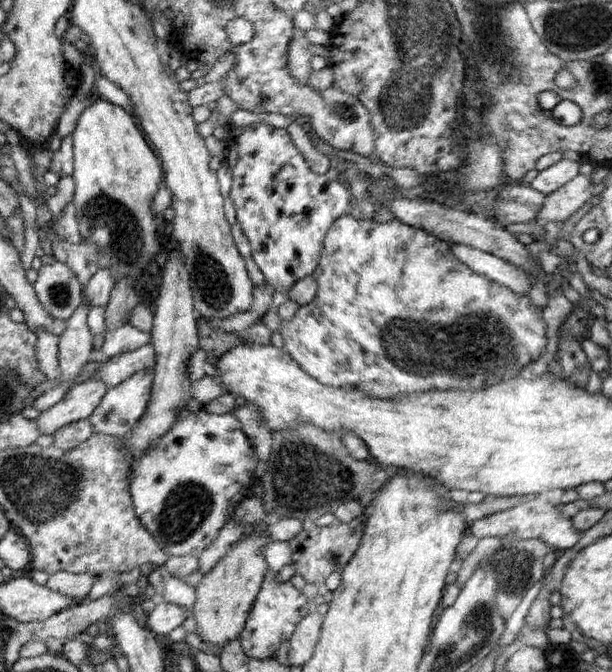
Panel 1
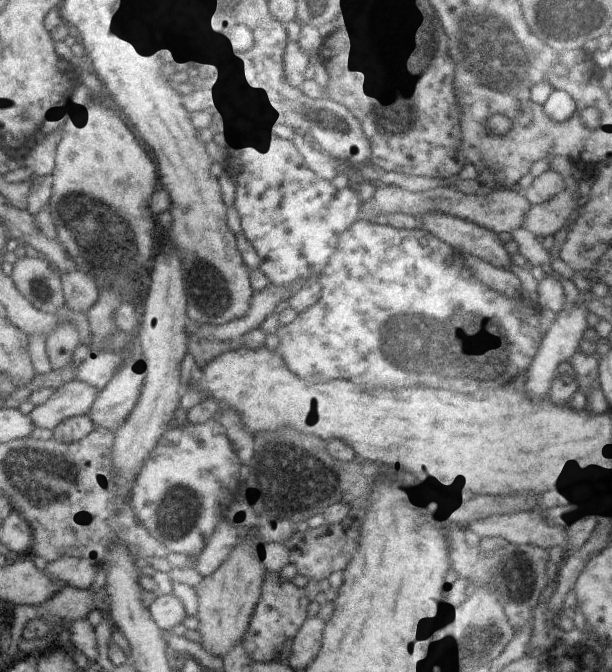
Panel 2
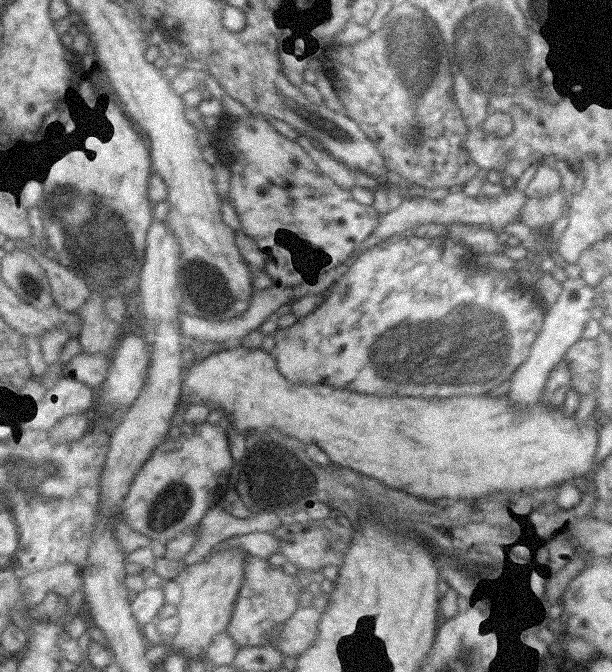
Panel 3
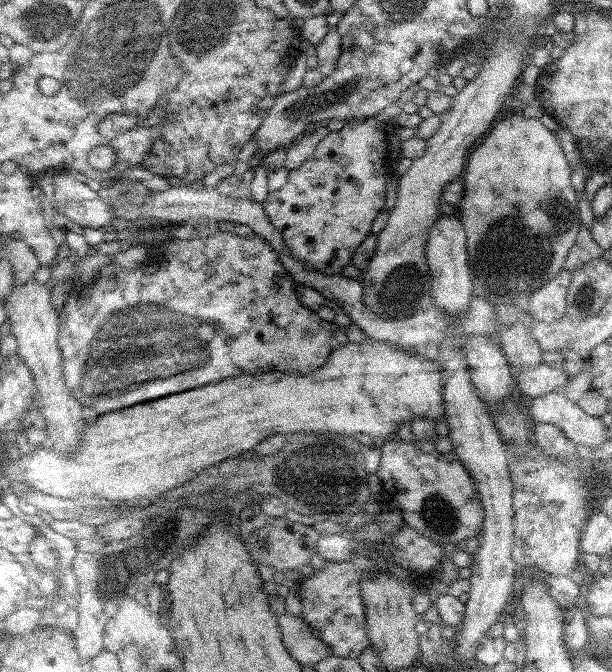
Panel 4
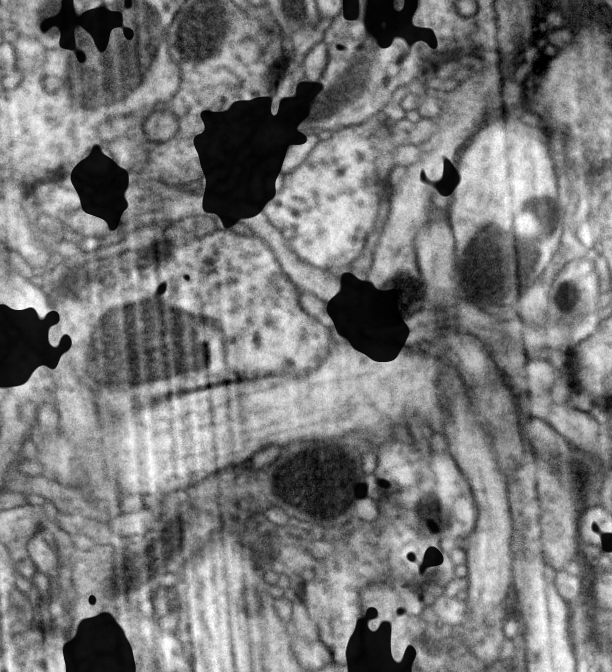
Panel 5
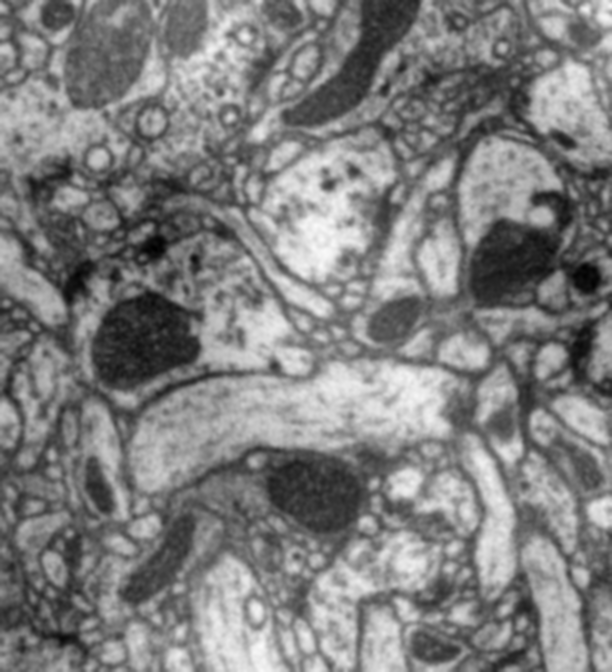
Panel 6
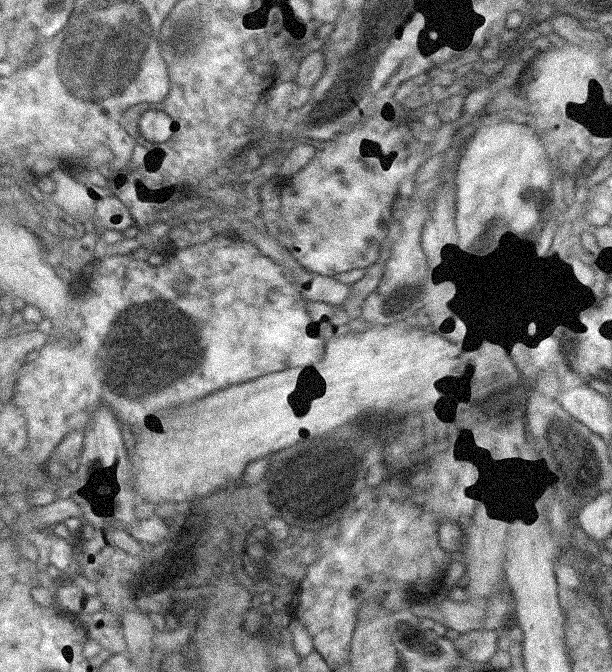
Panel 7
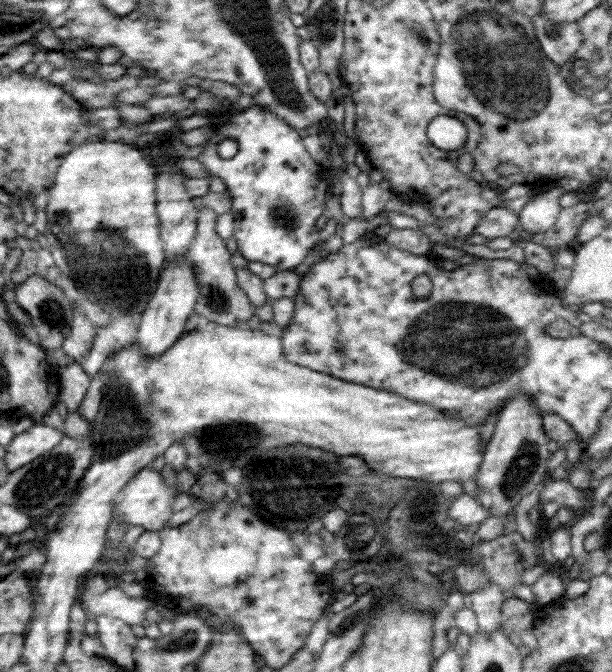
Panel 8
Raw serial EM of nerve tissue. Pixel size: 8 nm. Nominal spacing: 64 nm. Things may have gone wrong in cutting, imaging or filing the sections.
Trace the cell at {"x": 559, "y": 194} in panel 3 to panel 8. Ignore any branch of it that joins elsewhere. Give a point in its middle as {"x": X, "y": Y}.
{"x": 499, "y": 222}

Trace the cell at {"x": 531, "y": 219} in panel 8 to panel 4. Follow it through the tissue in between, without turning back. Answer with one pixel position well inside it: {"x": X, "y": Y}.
{"x": 67, "y": 190}

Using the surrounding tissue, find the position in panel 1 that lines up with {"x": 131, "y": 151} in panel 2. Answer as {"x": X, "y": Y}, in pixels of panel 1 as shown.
{"x": 139, "y": 151}

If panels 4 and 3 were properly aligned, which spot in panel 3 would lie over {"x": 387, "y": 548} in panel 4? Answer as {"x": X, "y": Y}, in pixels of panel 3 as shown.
{"x": 217, "y": 539}

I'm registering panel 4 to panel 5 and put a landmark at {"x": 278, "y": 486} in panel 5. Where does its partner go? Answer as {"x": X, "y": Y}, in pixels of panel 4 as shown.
{"x": 278, "y": 478}

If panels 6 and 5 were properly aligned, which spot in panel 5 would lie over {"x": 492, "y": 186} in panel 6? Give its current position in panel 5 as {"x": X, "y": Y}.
{"x": 486, "y": 184}

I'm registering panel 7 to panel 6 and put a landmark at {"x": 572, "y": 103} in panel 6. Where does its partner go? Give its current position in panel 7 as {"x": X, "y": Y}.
{"x": 583, "y": 74}

